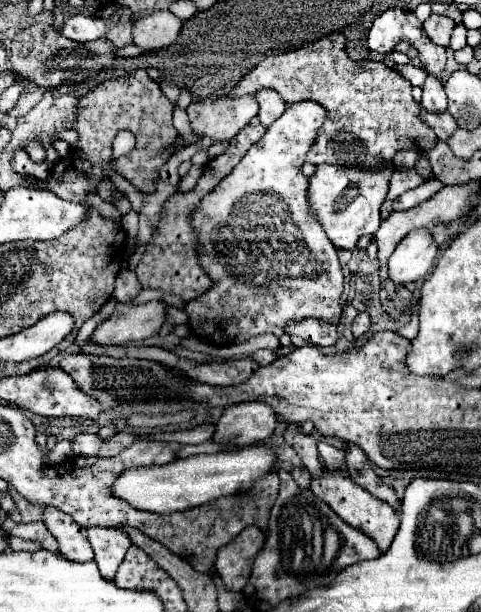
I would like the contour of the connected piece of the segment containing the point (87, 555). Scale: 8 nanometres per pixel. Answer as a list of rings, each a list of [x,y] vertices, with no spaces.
[[[46,506],[42,522],[56,538],[62,556],[74,562],[90,562],[94,558],[94,552],[90,550],[90,542],[86,538],[86,528],[78,526],[70,518],[70,514],[64,514],[54,506]]]

